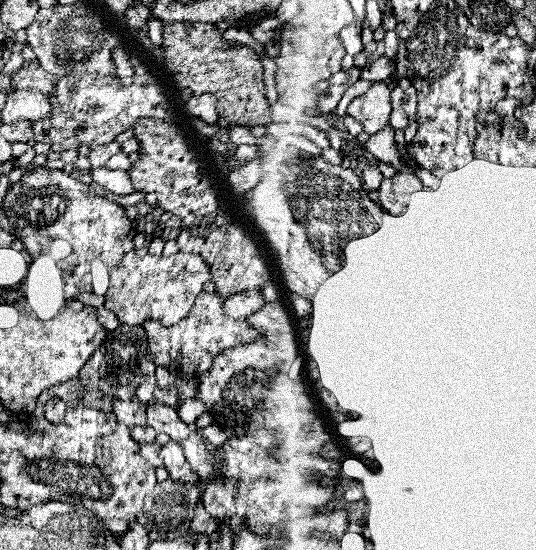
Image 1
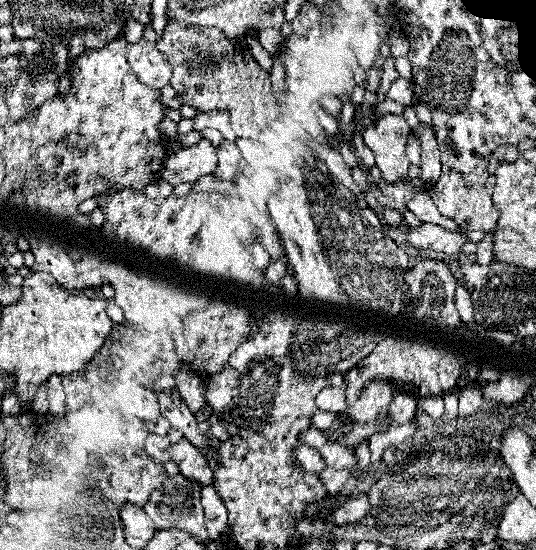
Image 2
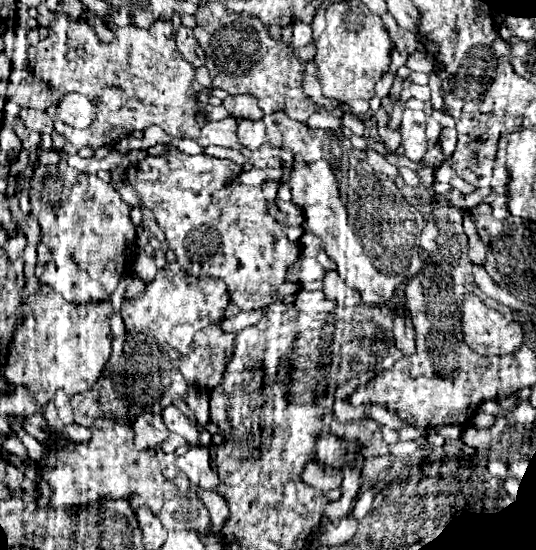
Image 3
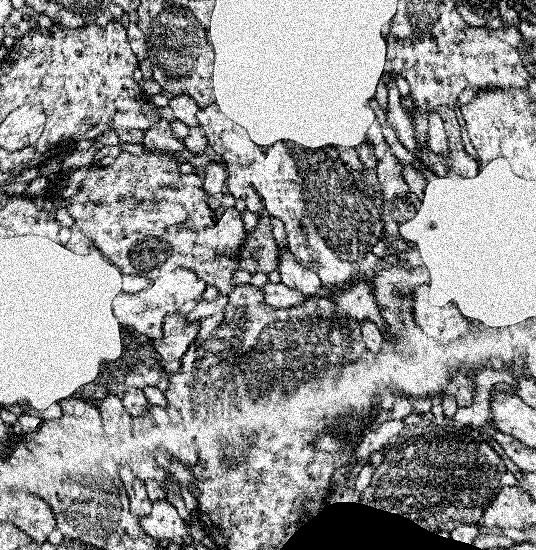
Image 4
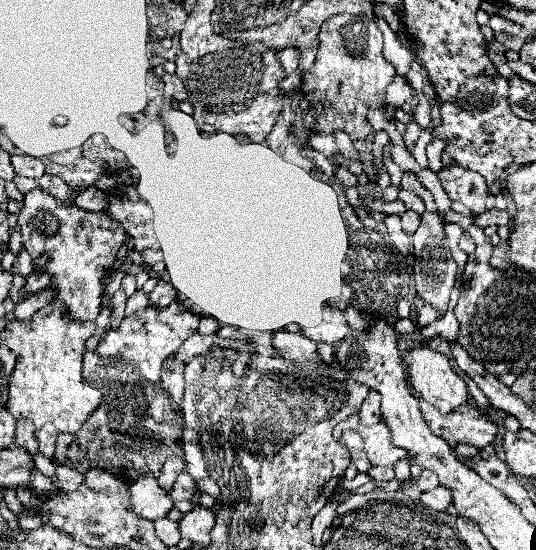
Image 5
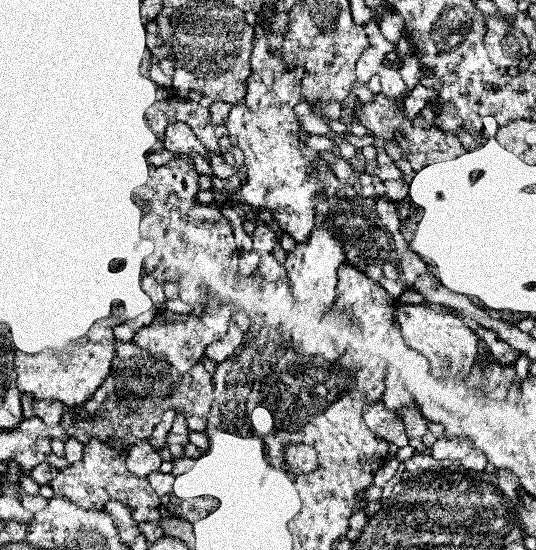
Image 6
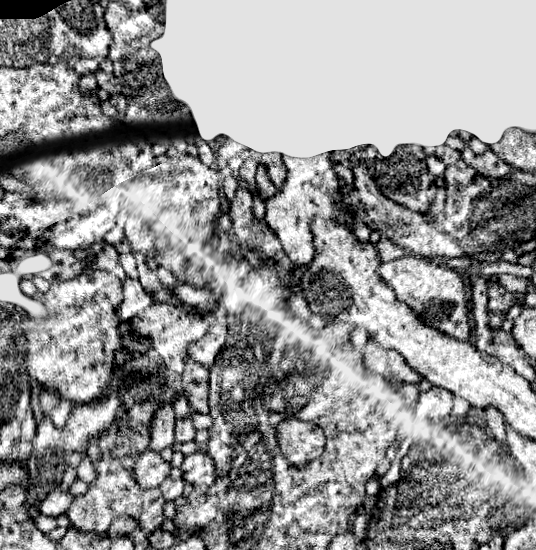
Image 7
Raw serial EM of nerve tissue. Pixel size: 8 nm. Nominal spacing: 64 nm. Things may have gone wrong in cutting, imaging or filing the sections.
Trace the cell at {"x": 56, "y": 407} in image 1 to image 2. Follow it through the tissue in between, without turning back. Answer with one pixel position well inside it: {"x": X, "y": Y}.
{"x": 57, "y": 397}

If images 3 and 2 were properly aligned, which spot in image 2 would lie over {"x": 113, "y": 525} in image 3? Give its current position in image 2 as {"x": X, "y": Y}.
{"x": 91, "y": 510}

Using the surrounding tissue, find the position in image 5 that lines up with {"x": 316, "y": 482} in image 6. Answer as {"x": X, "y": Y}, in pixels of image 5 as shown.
{"x": 285, "y": 512}

